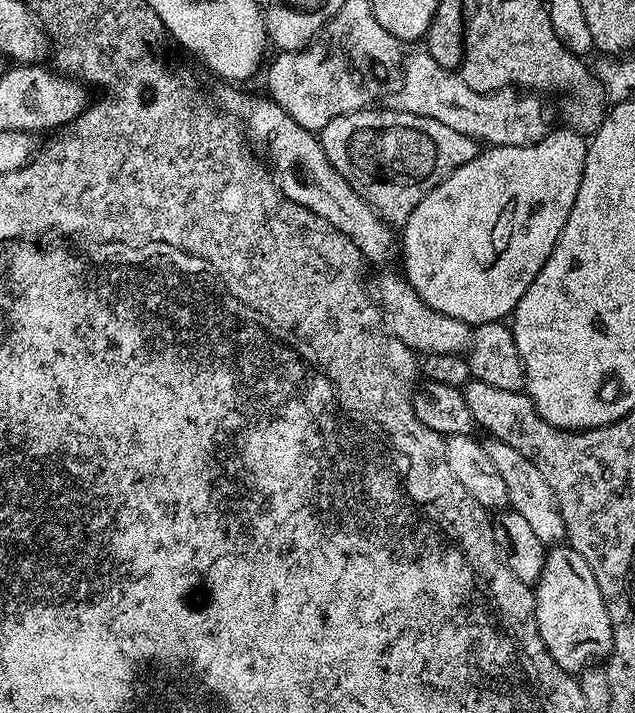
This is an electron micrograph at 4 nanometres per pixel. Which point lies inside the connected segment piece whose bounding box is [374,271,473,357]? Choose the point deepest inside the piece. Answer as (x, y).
(426, 331)

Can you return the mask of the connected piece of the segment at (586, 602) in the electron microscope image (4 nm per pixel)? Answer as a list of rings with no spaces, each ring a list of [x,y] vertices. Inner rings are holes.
[[[552,546],[547,549],[544,569],[534,586],[536,625],[542,642],[564,672],[579,674],[607,661],[612,655],[612,623],[606,602],[598,590],[590,562],[571,546]]]

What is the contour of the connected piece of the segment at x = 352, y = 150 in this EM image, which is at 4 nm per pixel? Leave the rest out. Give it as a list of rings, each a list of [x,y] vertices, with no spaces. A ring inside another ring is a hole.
[[[373,106],[361,112],[342,114],[326,122],[318,135],[334,170],[366,198],[385,224],[400,230],[410,214],[414,214],[414,206],[418,206],[434,186],[454,174],[458,166],[466,166],[482,148],[466,134],[458,134],[458,130],[450,130],[443,122],[434,122],[434,118],[388,108],[379,112],[379,107]]]

